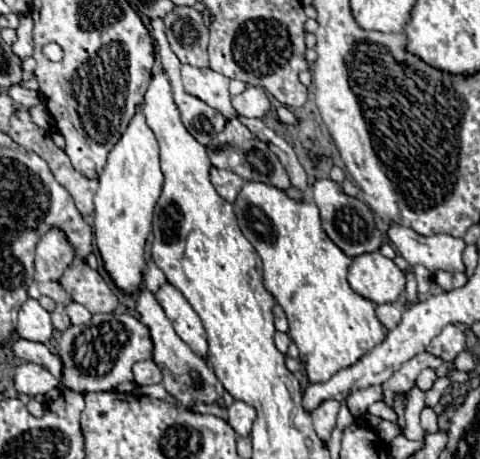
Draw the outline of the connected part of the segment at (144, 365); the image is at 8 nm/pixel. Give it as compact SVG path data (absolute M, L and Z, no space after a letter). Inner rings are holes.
M153 360L137 362L133 366L133 376L135 376L135 384L139 384L139 386L149 386L149 384L161 382L161 372Z

